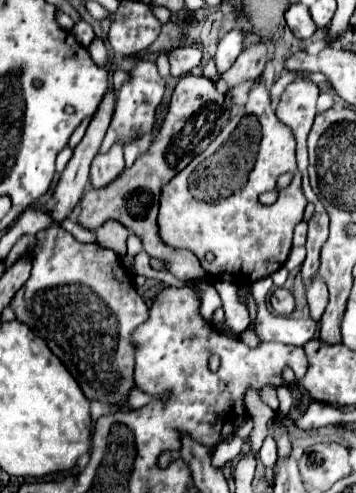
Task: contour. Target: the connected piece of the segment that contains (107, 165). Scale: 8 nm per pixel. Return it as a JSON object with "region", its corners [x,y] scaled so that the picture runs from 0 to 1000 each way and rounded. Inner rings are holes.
{"region":[[[326,292],[326,296],[315,296],[315,304],[303,312],[275,312],[264,320],[258,349],[253,349],[253,377],[292,381],[309,369],[320,369],[343,345],[348,345],[343,292]]]}

